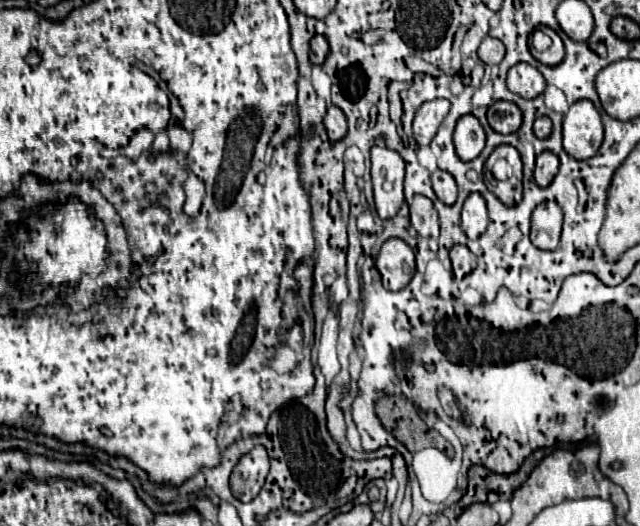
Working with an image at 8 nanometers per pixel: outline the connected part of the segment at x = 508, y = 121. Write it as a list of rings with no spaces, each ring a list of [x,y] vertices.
[[[498,100],[488,108],[488,122],[500,134],[512,134],[522,124],[522,112],[514,102]]]

